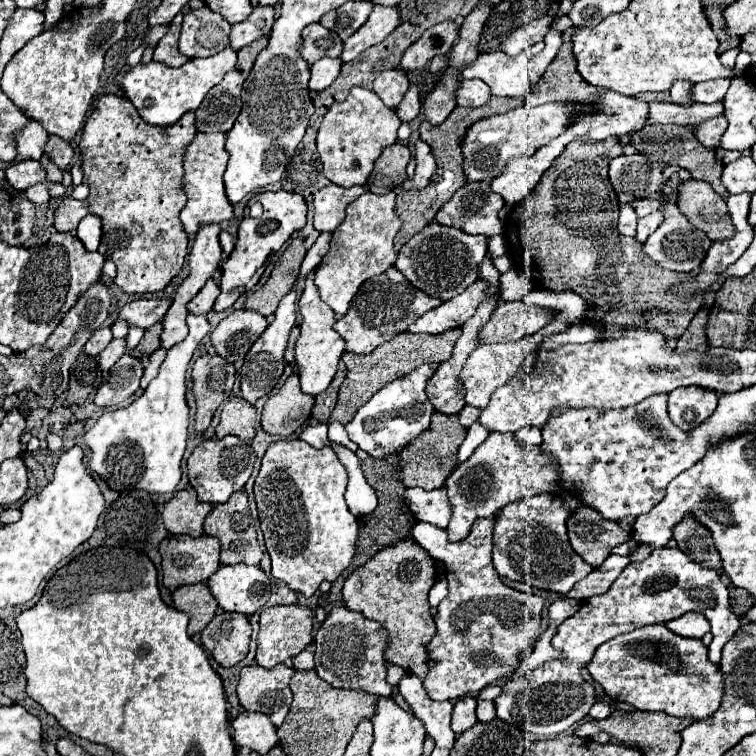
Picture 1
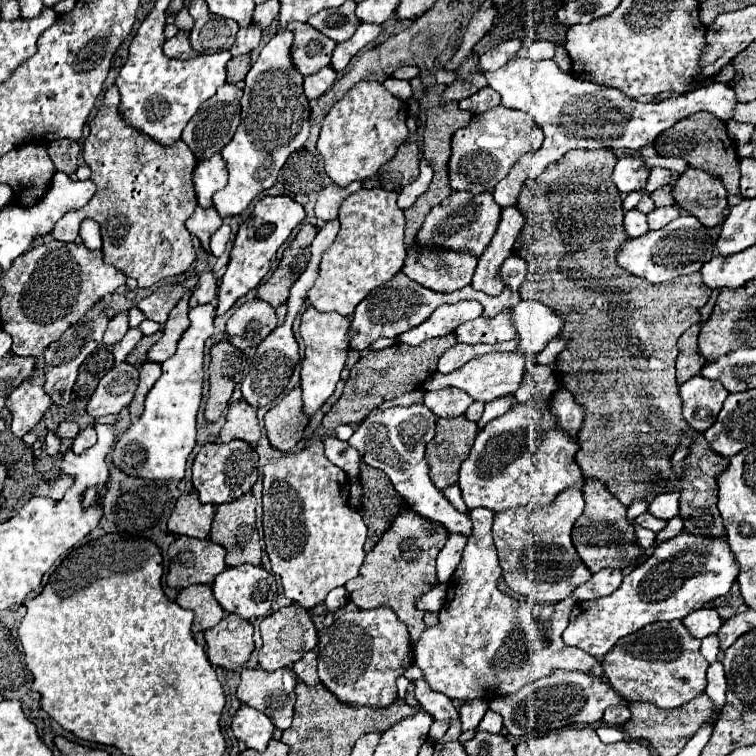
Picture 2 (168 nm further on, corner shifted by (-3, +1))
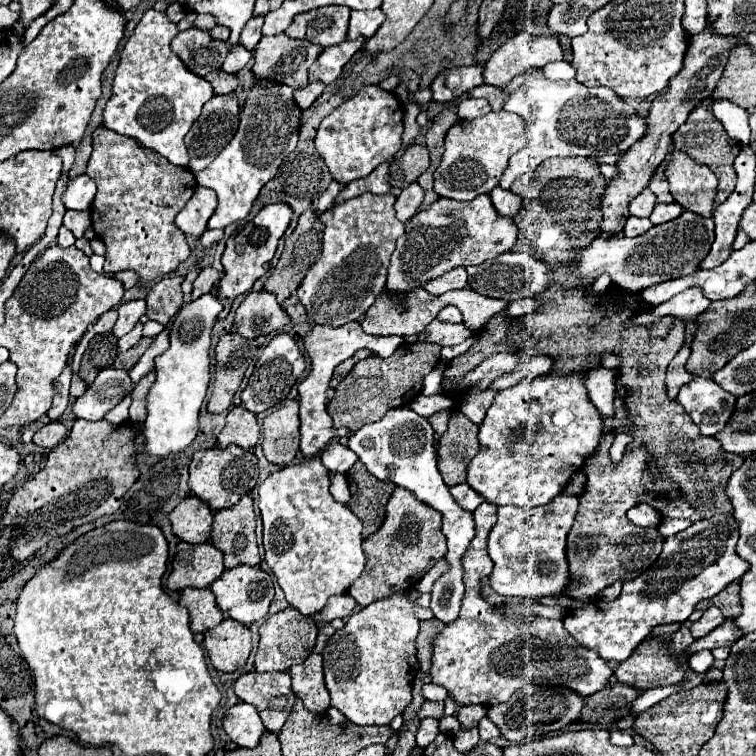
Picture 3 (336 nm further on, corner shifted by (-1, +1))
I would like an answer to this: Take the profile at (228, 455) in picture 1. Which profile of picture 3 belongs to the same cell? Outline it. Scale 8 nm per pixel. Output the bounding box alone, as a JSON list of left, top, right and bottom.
[189,444,257,510]

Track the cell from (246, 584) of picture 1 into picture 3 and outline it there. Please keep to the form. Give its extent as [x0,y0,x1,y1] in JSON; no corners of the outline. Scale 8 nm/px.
[211,566,273,626]

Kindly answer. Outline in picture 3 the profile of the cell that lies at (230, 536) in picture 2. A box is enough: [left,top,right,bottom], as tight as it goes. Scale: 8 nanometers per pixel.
[211,496,261,568]

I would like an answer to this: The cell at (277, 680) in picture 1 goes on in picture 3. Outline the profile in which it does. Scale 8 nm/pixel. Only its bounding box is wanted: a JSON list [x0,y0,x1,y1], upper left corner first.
[235,672,295,734]

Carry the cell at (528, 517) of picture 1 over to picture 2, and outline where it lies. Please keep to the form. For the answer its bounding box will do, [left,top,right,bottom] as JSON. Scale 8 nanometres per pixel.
[493,478,591,604]

